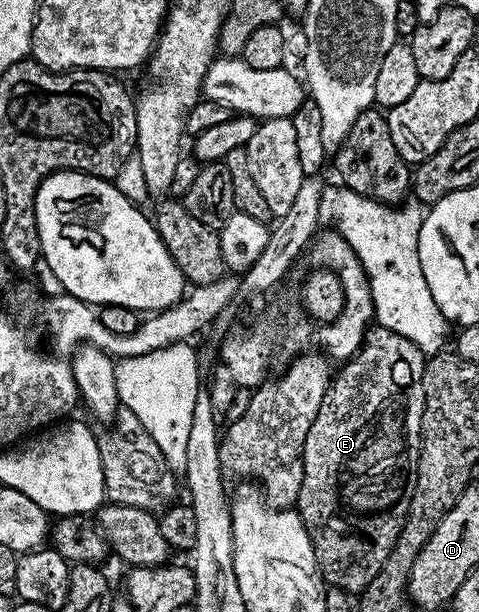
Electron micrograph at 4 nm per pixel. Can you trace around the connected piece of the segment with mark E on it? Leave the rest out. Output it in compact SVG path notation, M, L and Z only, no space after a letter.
M378 324L368 329L363 337L363 345L359 351L338 367L337 373L332 377L331 385L328 386L325 396L321 400L321 408L317 408L317 420L309 428L309 436L305 436L305 448L303 449L303 479L297 499L297 509L305 528L309 532L309 540L313 544L315 559L319 565L319 572L328 587L336 586L347 591L352 596L363 593L364 588L381 572L385 560L393 552L397 544L397 536L407 519L409 504L413 500L413 492L417 484L417 468L419 467L419 449L423 443L423 409L425 408L425 388L423 387L423 368L425 365L424 354L413 342L397 332L390 331Z

